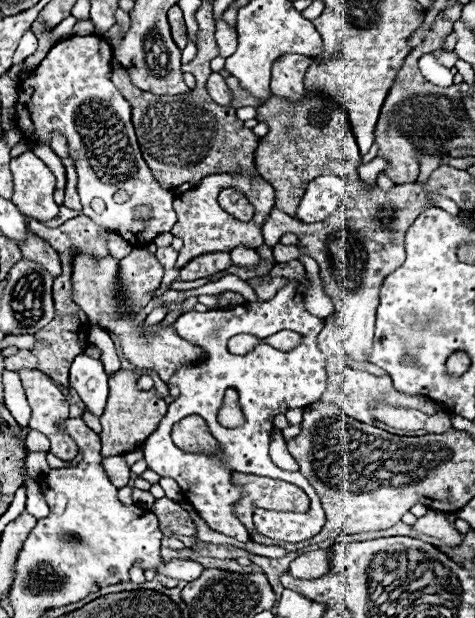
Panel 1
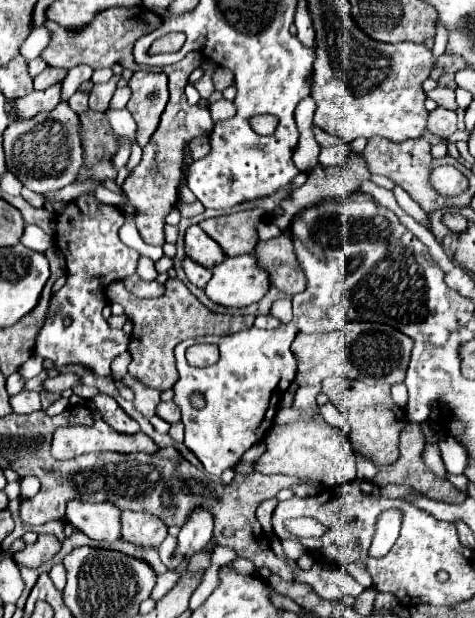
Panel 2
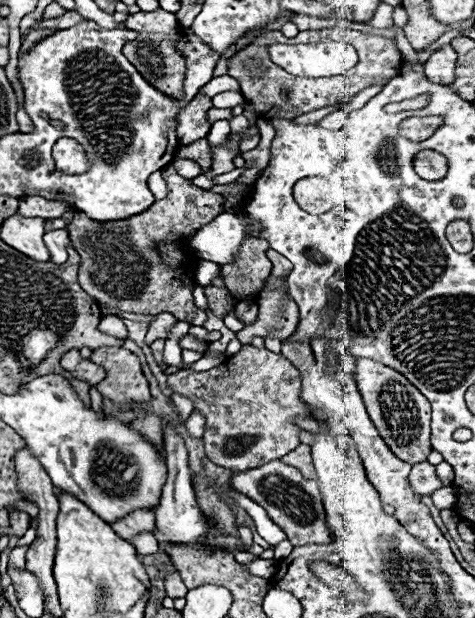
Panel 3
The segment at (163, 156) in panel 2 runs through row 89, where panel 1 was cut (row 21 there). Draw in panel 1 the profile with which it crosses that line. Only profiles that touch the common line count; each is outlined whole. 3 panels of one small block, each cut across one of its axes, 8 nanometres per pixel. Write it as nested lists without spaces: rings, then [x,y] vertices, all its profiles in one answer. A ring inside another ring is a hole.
[[[178,4],[170,8],[170,28],[172,28],[172,38],[174,38],[174,42],[178,44],[180,50],[184,50],[186,44],[188,44],[188,38],[186,38],[184,16],[182,16],[182,10],[180,10]]]

